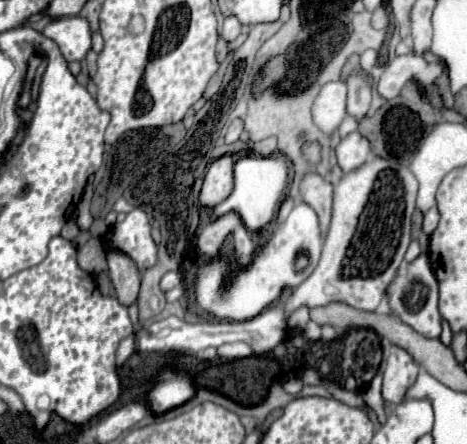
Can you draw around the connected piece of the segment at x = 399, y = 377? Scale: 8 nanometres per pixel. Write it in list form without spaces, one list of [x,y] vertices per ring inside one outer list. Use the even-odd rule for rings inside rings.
[[[393,346],[387,370],[383,374],[383,390],[381,390],[383,400],[389,404],[403,402],[407,388],[417,380],[417,372],[419,366],[413,362],[413,358],[405,350]]]

